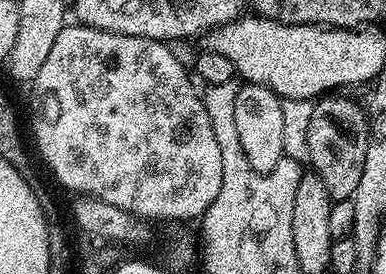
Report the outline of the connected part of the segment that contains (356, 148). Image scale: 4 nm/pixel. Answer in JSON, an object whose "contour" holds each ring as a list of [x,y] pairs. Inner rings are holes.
{"contour":[[[323,95],[314,101],[304,152],[310,156],[309,168],[323,181],[331,202],[349,201],[360,184],[364,159],[368,151],[368,113],[346,95]]]}

